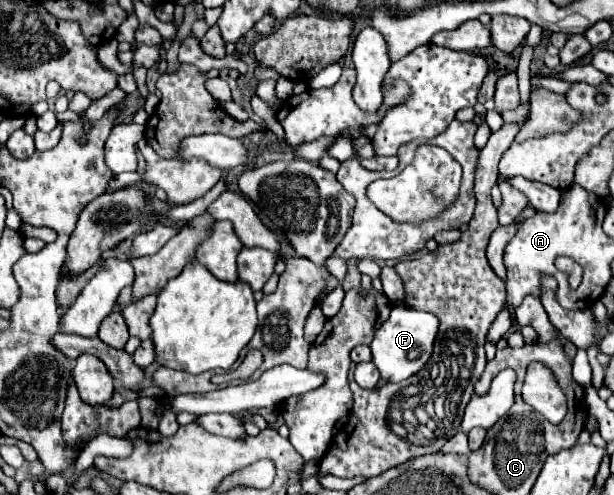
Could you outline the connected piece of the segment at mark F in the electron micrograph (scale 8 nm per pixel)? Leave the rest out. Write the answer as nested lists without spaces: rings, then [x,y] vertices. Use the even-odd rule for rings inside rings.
[[[407,305],[393,307],[389,319],[377,329],[375,339],[371,341],[373,363],[377,365],[381,379],[389,383],[399,383],[415,375],[431,359],[437,331],[439,331],[439,319],[433,313],[417,311]]]

